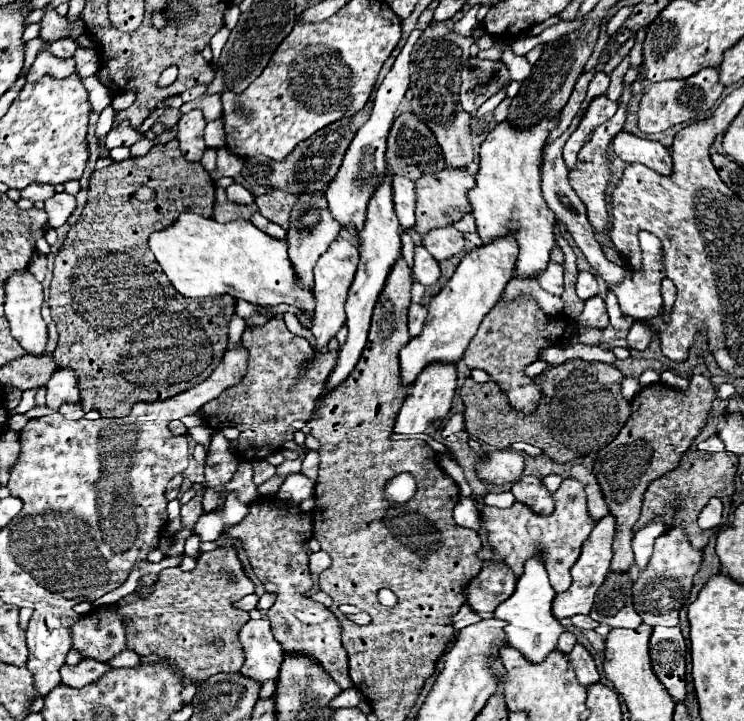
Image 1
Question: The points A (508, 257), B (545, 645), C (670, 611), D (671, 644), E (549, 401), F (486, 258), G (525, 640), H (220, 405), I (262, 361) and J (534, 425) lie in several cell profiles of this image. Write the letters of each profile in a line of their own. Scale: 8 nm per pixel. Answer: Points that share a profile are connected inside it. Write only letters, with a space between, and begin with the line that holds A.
A F
B G
C
D
E J
H I

